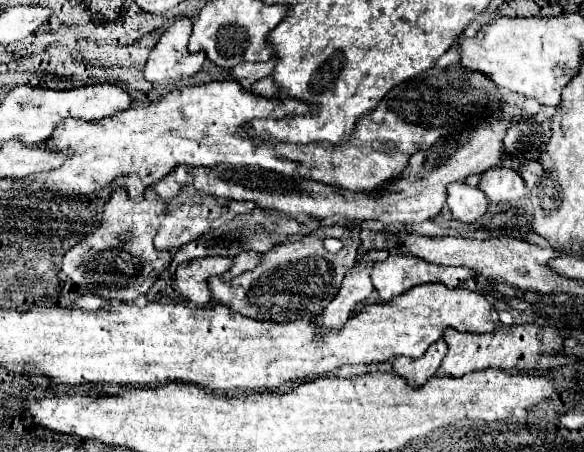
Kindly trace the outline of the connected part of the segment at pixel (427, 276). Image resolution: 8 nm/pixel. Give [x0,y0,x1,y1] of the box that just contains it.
[372,255,474,303]

